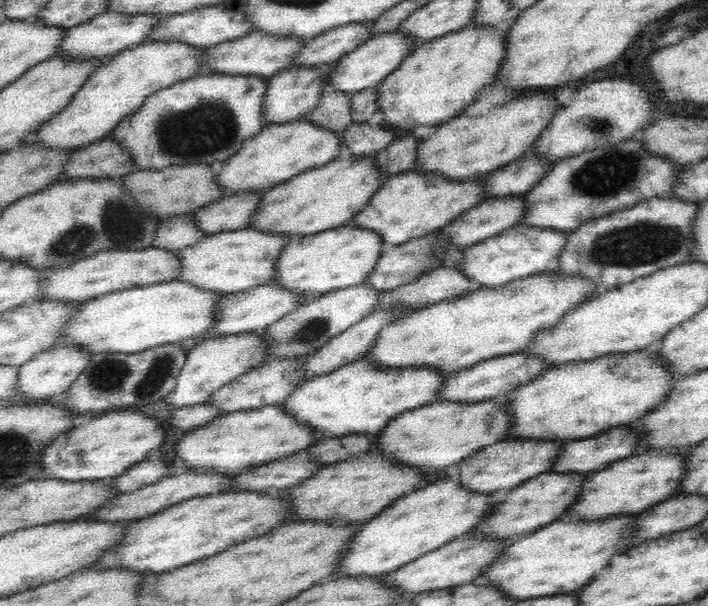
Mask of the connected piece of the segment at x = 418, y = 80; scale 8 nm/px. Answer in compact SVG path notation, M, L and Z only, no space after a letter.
M484 25L468 26L444 36L418 41L414 52L388 74L376 89L385 126L416 128L422 124L441 125L458 117L466 106L479 100L482 90L493 84L506 54L506 29Z

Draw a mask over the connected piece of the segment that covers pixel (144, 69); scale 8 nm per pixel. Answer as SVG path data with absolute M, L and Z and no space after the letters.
M150 41L123 50L110 57L108 64L94 70L82 90L74 94L73 102L42 128L30 132L23 142L74 150L97 143L107 138L122 120L136 114L152 94L170 88L176 82L207 74L202 69L202 54L204 48L198 49L180 41Z

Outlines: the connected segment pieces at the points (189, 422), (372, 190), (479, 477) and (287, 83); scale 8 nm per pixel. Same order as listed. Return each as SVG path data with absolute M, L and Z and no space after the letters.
M208 401L172 409L169 426L178 430L193 431L220 417L220 409Z
M375 154L334 159L264 193L258 210L250 218L250 228L296 239L349 224L390 176L378 167Z
M507 440L488 446L458 463L458 481L472 491L490 494L496 490L512 490L542 473L548 473L554 460L562 454L564 444L549 440Z
M292 67L282 71L279 75L267 78L268 90L266 90L264 121L266 124L282 124L291 120L304 119L310 110L314 109L325 92L326 80L332 68L318 69L316 67Z

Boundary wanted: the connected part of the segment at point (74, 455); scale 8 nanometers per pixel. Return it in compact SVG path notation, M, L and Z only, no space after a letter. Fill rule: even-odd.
M112 411L111 413L99 414L91 421L72 428L66 434L60 434L57 440L52 442L44 450L42 466L44 474L42 478L52 477L58 480L68 481L104 481L114 479L124 474L128 468L132 468L146 460L148 454L157 452L166 442L166 428L161 426L154 418L142 413L142 411ZM84 452L86 457L82 459L80 453Z

